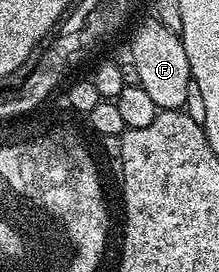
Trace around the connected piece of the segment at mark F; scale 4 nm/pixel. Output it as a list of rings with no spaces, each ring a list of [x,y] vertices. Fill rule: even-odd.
[[[156,19],[145,21],[133,33],[133,42],[129,45],[128,60],[137,72],[137,84],[151,95],[158,110],[184,110],[187,103],[187,87],[193,84],[191,63],[187,63],[187,51],[183,51],[183,43],[175,31],[169,31],[163,23]]]

